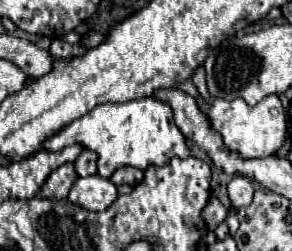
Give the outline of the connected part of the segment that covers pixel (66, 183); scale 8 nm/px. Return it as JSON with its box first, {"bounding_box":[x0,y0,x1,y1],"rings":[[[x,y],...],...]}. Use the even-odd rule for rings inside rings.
{"bounding_box":[39,164,77,200],"rings":[[[63,164],[61,168],[57,168],[49,174],[39,196],[49,198],[49,200],[63,200],[63,198],[67,198],[75,180],[77,180],[77,174],[73,170],[73,164]]]}

